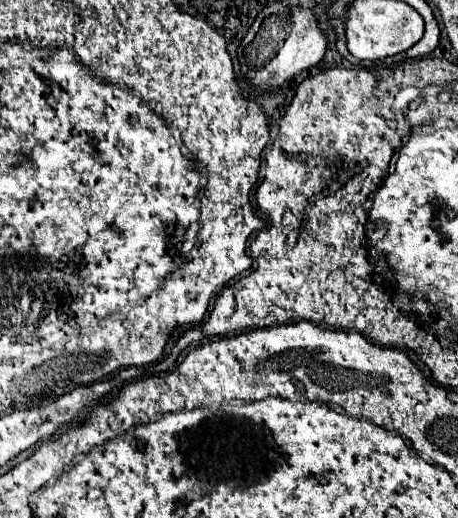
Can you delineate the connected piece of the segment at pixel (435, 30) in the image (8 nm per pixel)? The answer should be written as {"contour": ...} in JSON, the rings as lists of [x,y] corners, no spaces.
{"contour":[[[430,17],[430,19],[424,19],[424,21],[426,21],[426,33],[424,33],[424,37],[422,37],[412,49],[408,49],[408,59],[422,57],[422,55],[434,51],[436,45],[438,45],[438,39],[440,39],[440,27],[438,27],[436,17]]]}

